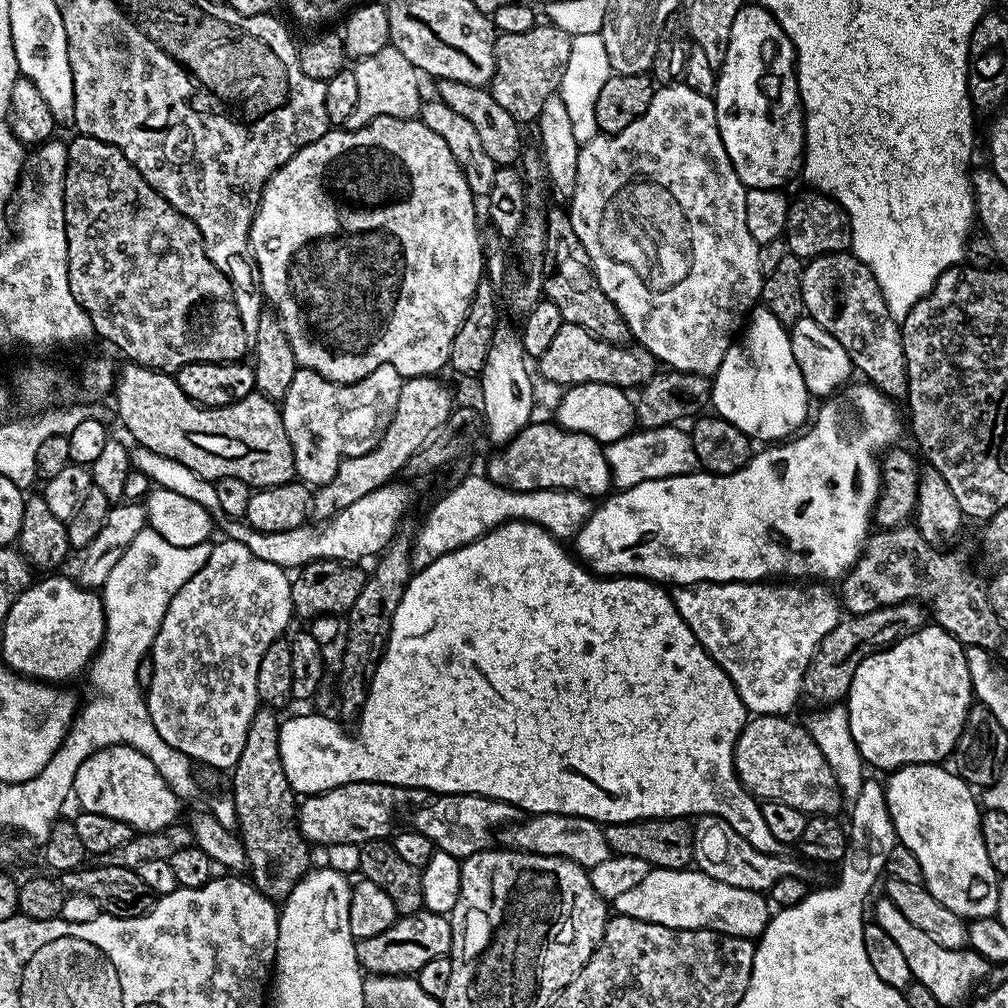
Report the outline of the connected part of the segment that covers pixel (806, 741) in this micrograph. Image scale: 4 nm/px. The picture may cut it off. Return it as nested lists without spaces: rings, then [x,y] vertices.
[[[753,715],[744,728],[736,743],[736,777],[740,779],[747,792],[761,801],[781,800],[786,806],[794,806],[794,810],[802,810],[805,814],[836,816],[841,811],[839,783],[834,770],[827,764],[822,750],[815,744],[814,738],[803,723],[795,724],[783,716]]]

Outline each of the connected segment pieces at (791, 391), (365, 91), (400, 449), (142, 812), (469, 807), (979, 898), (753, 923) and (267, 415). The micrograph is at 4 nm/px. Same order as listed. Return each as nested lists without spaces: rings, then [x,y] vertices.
[[[766,307],[752,309],[746,327],[728,347],[728,353],[722,358],[722,366],[718,366],[711,381],[710,404],[715,415],[738,426],[738,430],[745,432],[753,441],[787,441],[793,434],[799,433],[809,419],[810,394],[806,390],[806,382],[802,382],[798,362],[794,362],[789,329],[778,322],[778,318],[774,318]]]
[[[389,46],[378,50],[378,54],[370,54],[370,58],[355,61],[354,71],[358,78],[358,102],[354,106],[354,114],[350,114],[347,122],[349,129],[364,128],[374,118],[383,116],[403,120],[419,117],[422,103],[421,77],[417,68],[406,58],[406,54]]]
[[[409,376],[405,379],[402,390],[398,393],[398,406],[392,416],[392,421],[384,427],[380,433],[380,444],[374,450],[370,450],[361,456],[349,456],[338,466],[338,474],[329,484],[321,484],[315,489],[312,497],[312,506],[310,509],[313,517],[317,516],[317,521],[325,522],[332,519],[332,516],[345,510],[346,506],[351,506],[357,502],[358,498],[365,497],[371,491],[378,490],[379,487],[395,481],[399,472],[403,473],[408,467],[410,458],[418,450],[424,448],[424,443],[434,435],[440,427],[446,422],[446,418],[452,413],[454,401],[452,401],[452,392],[436,376]]]
[[[111,744],[109,748],[98,748],[96,753],[82,766],[78,766],[78,774],[72,783],[74,800],[80,803],[79,807],[90,814],[106,814],[110,818],[118,818],[118,822],[126,822],[136,832],[160,832],[172,824],[177,823],[180,804],[176,801],[177,793],[156,772],[154,762],[146,758],[129,744]]]
[[[453,792],[437,795],[429,804],[422,805],[416,812],[414,826],[422,834],[426,834],[426,838],[430,838],[433,849],[463,858],[475,852],[483,852],[489,847],[491,828],[503,829],[519,821],[521,816],[521,809],[507,804],[505,800],[492,800],[488,796],[469,792]]]
[[[906,764],[889,776],[884,793],[896,839],[918,858],[924,887],[946,910],[954,910],[965,921],[995,916],[1000,880],[990,866],[986,842],[982,842],[982,808],[977,797],[972,797],[973,789],[955,771],[947,772],[940,764]]]
[[[652,868],[638,886],[618,894],[614,908],[621,916],[671,928],[705,928],[723,936],[758,938],[770,919],[770,900],[763,892],[726,886],[704,872],[686,868]]]
[[[131,362],[125,365],[121,372],[119,369],[114,380],[116,412],[120,415],[125,430],[136,439],[135,443],[139,447],[154,450],[154,454],[162,454],[166,458],[174,458],[174,462],[182,462],[182,466],[194,470],[194,474],[213,482],[222,478],[242,478],[242,482],[253,489],[293,483],[296,476],[294,452],[280,413],[281,405],[277,401],[254,390],[233,404],[221,408],[205,408],[202,404],[195,404],[180,389],[175,375],[155,372],[152,368],[142,368]]]

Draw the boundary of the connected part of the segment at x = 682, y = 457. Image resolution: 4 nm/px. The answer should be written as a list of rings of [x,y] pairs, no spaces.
[[[683,427],[650,428],[633,430],[621,440],[604,449],[608,465],[612,468],[612,482],[617,489],[633,488],[638,482],[684,476],[697,467],[691,435]]]

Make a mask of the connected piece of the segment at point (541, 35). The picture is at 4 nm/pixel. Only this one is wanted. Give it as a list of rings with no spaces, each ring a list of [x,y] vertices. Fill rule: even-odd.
[[[544,22],[520,34],[501,33],[496,37],[496,66],[489,84],[492,97],[522,126],[535,123],[543,103],[559,91],[563,68],[569,58],[570,37],[554,22]]]

